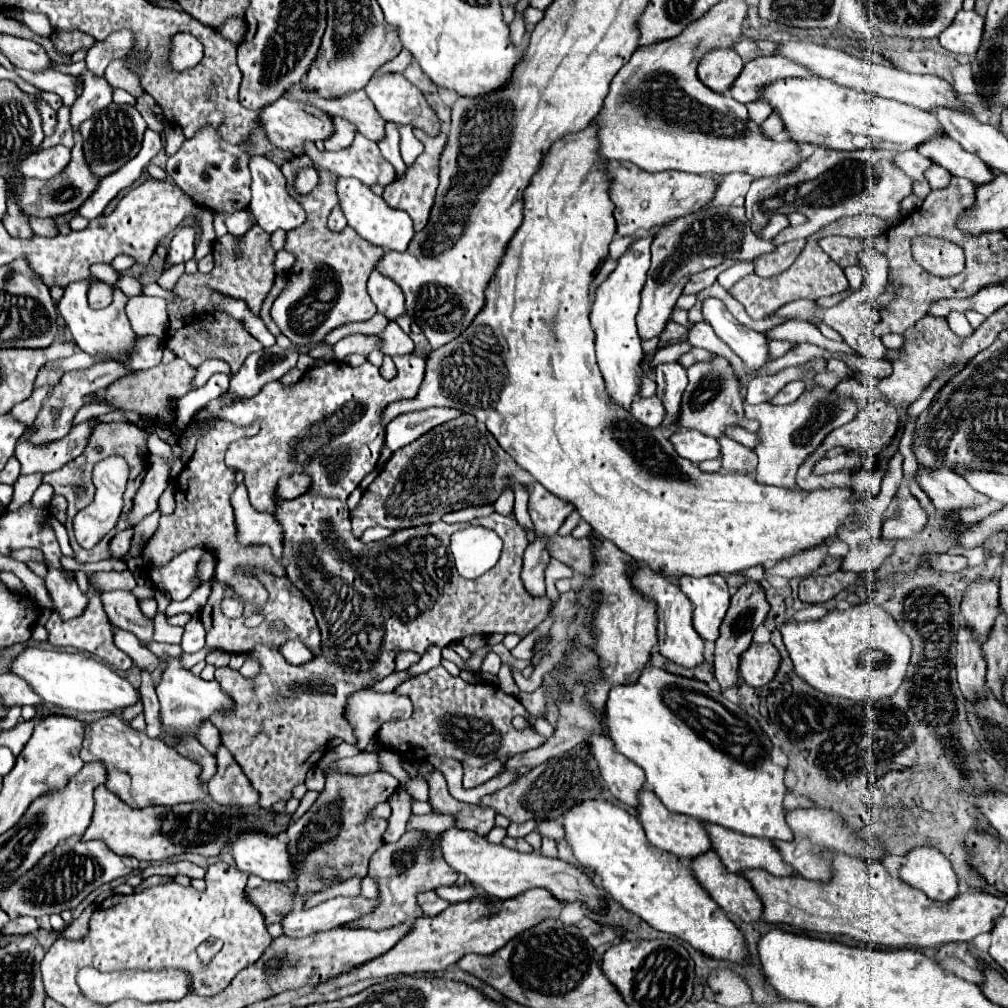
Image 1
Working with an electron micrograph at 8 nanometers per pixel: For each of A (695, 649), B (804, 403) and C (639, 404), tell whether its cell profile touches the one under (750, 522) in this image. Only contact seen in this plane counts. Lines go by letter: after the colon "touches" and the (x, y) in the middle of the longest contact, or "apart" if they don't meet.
A: touches (656, 571)
B: touches (773, 485)
C: touches (640, 421)

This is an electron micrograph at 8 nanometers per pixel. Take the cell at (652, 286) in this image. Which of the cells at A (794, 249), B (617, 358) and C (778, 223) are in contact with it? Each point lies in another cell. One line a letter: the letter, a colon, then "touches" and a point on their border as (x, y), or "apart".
A: touches (765, 253)
B: touches (641, 291)
C: touches (767, 238)

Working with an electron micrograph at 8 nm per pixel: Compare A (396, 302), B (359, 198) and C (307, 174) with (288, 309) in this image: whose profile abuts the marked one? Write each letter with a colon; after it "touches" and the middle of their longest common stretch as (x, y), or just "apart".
A: touches (369, 294)
B: touches (365, 239)
C: touches (315, 184)

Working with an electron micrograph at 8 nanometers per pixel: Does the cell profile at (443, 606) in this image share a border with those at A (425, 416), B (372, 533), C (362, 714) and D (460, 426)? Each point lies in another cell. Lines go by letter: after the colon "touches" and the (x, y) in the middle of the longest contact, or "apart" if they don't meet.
A: touches (385, 434)
B: touches (377, 540)
C: touches (350, 720)
D: touches (418, 525)

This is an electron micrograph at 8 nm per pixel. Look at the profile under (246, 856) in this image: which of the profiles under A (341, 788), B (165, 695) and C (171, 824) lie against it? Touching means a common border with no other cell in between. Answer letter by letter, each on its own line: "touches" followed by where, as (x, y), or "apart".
A: touches (292, 863)
B: apart
C: touches (257, 833)

